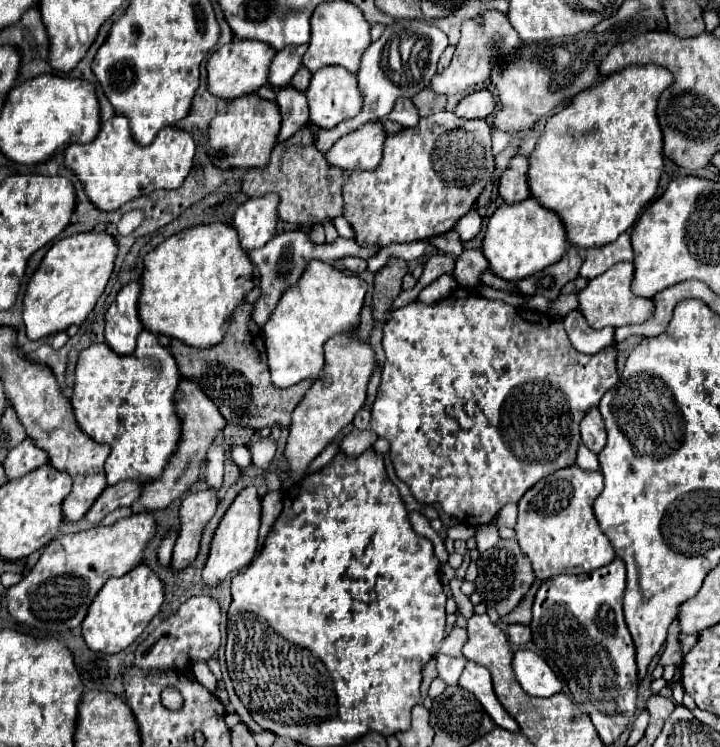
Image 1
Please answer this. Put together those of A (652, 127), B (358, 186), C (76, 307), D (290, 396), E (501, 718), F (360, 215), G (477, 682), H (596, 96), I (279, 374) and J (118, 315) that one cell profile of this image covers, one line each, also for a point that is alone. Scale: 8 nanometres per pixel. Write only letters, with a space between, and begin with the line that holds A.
A H
B F
C
D
E G
I
J

